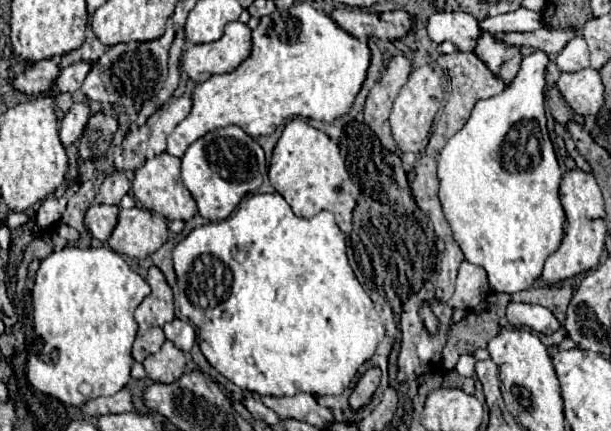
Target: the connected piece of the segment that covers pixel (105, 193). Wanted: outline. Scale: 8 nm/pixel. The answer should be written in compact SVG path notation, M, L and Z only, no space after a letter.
M113 172L103 180L95 196L95 202L97 204L119 204L121 198L129 192L129 188L131 188L131 182L127 180L127 176L123 172Z

